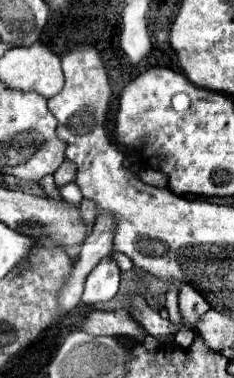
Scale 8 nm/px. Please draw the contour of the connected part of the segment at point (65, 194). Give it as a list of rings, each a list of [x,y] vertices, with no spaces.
[[[74,182],[68,184],[68,186],[62,186],[62,188],[60,188],[60,194],[62,194],[62,198],[64,198],[66,202],[70,202],[70,204],[74,204],[74,206],[78,206],[78,204],[82,202],[80,188],[78,188]]]

